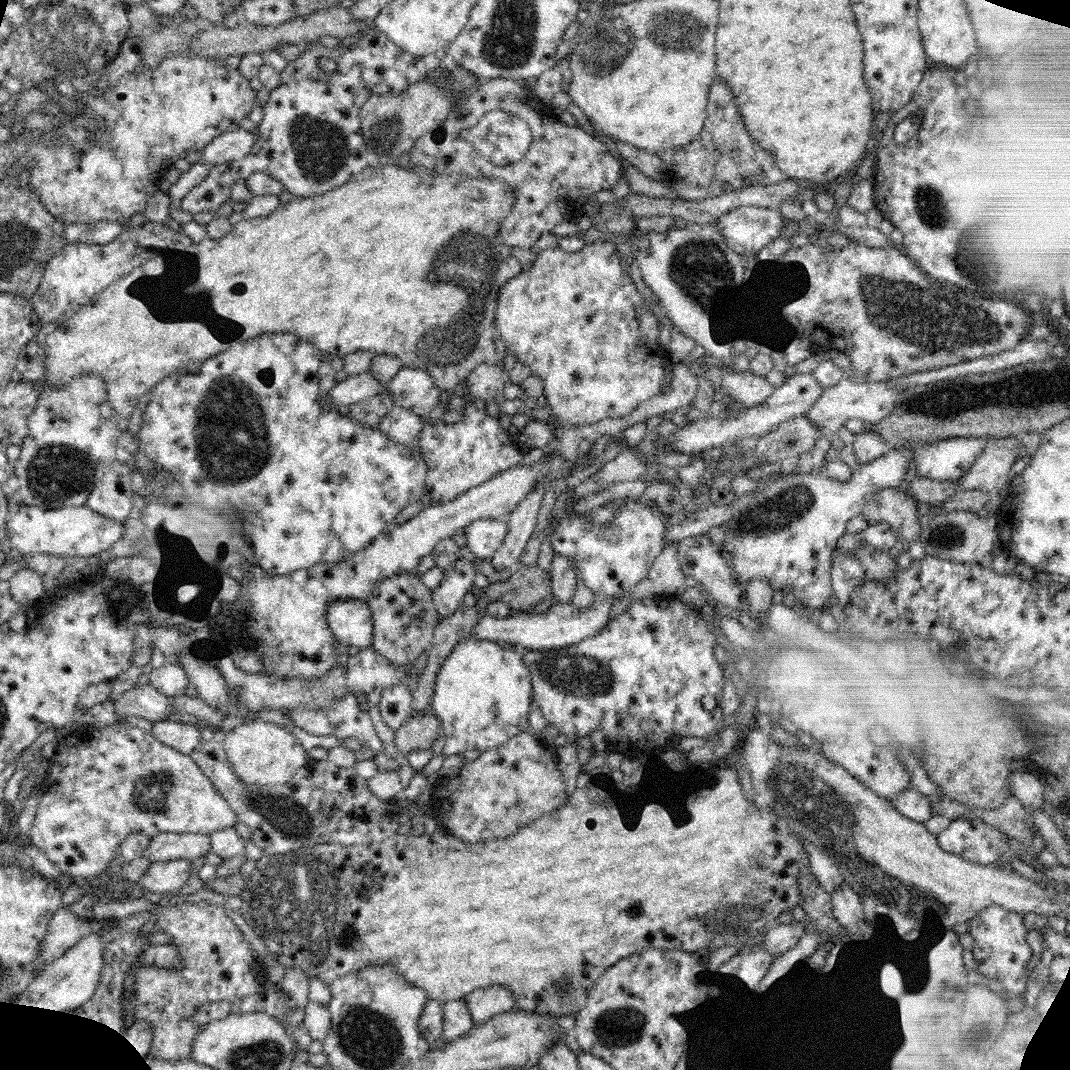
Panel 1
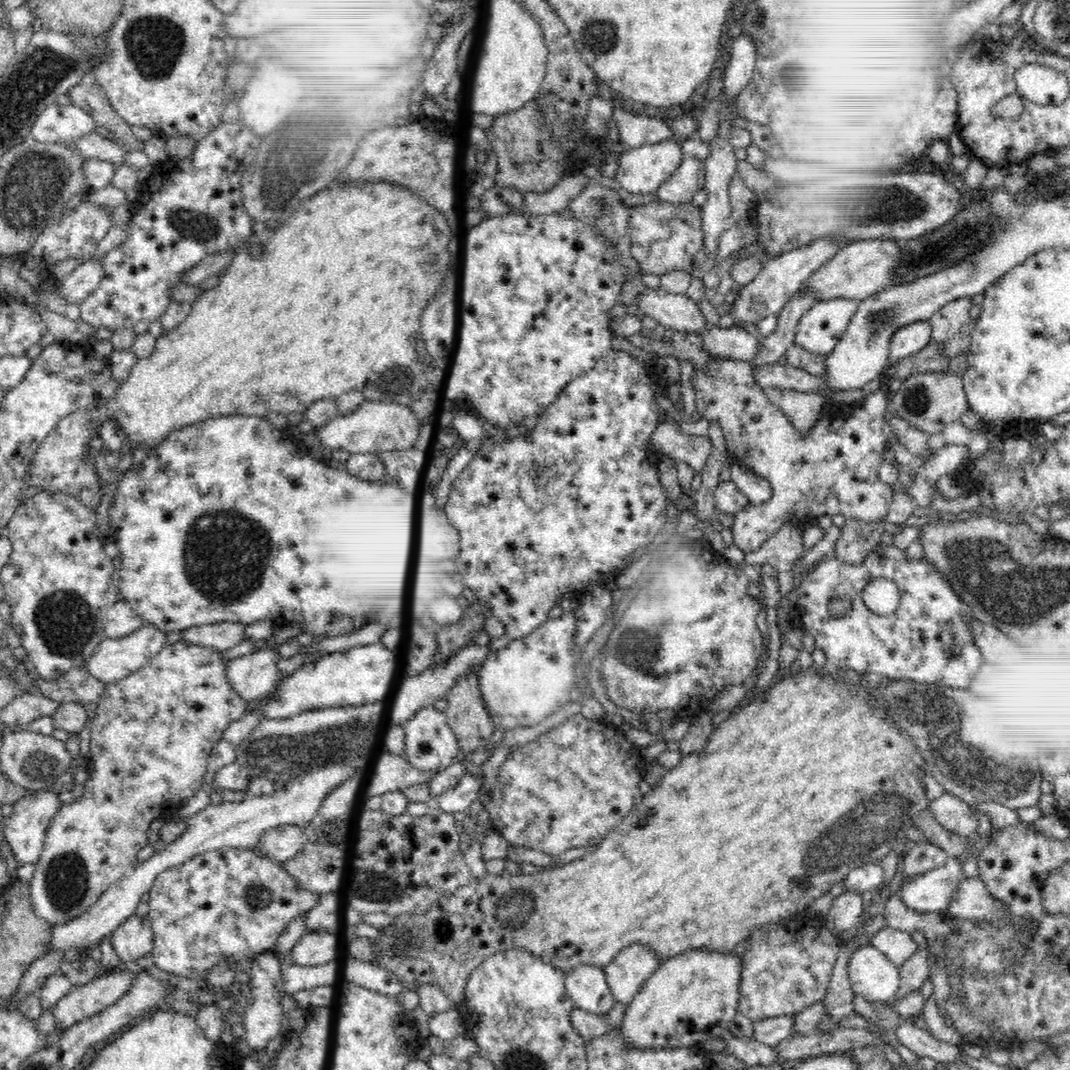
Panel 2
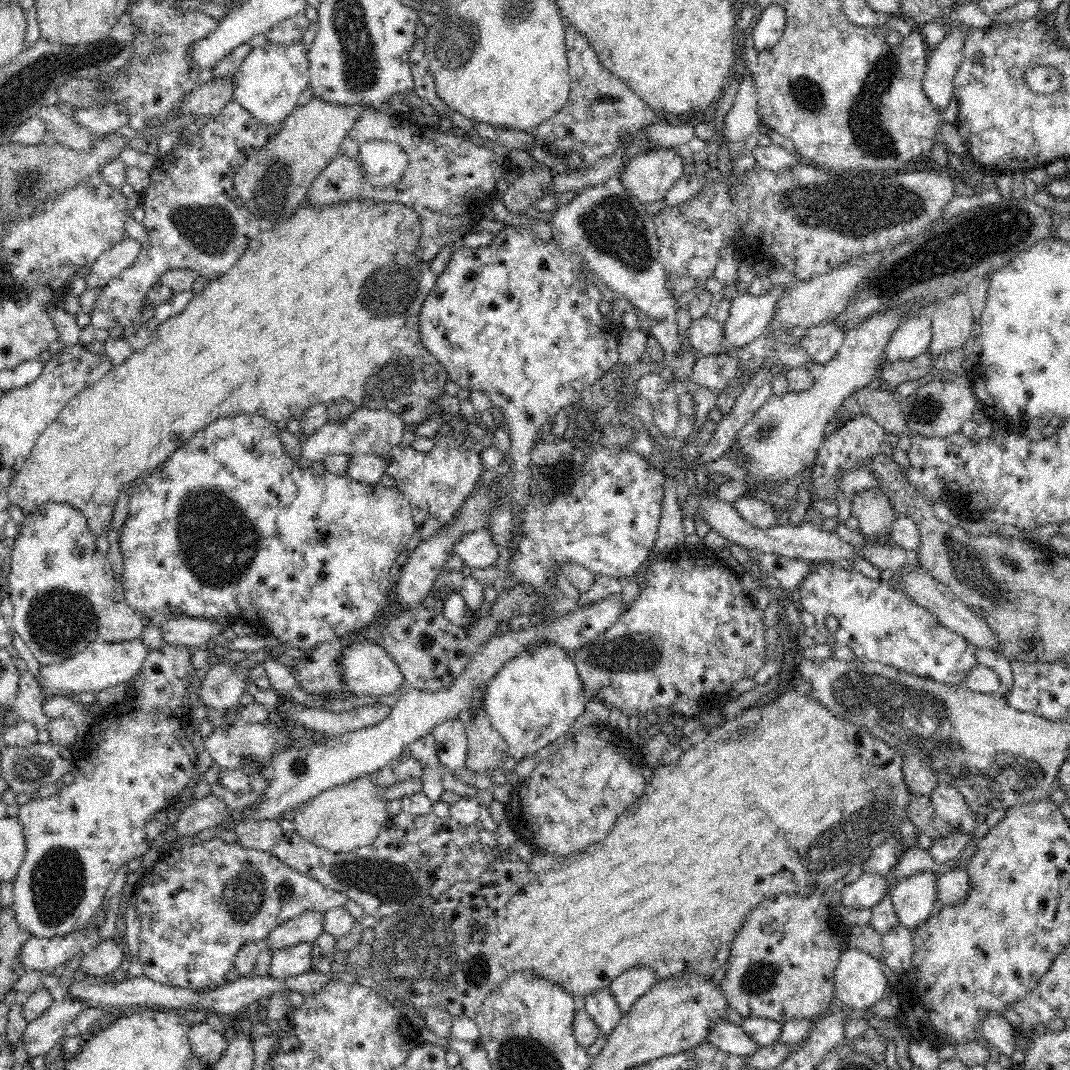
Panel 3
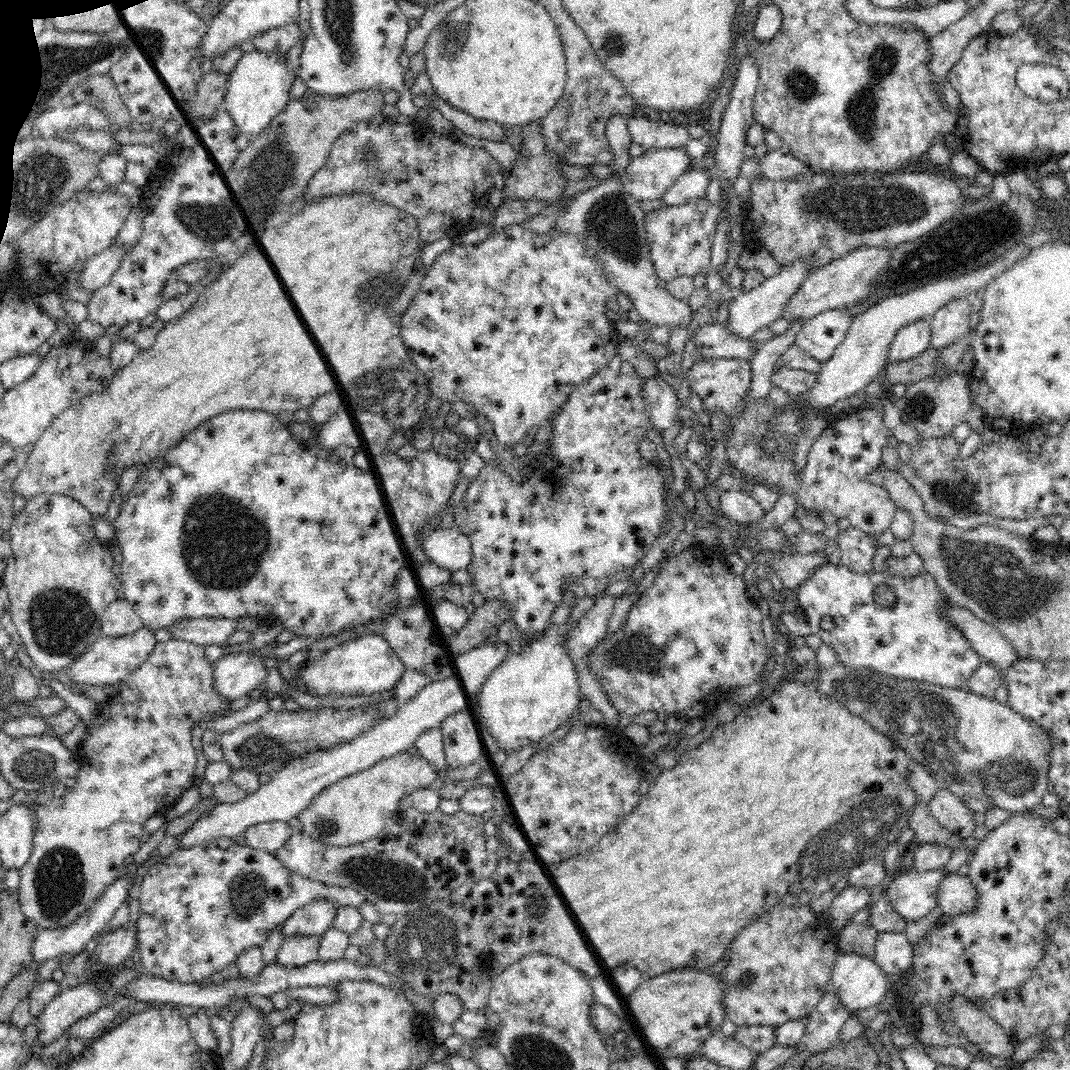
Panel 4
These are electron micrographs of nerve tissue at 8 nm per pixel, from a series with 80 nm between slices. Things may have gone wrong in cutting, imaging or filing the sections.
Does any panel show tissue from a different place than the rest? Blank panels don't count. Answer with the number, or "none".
none

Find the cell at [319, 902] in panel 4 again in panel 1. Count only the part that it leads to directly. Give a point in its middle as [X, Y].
[167, 847]

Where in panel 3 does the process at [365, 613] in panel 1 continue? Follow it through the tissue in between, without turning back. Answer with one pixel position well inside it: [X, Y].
[367, 669]

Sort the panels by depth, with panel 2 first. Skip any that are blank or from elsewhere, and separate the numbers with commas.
2, 4, 3, 1

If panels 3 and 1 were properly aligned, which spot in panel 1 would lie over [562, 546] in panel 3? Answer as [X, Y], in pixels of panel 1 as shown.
[557, 554]

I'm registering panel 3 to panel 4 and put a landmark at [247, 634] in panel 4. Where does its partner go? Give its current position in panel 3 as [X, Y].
[241, 637]

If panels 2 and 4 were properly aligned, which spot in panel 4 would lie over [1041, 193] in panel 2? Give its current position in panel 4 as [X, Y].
[1042, 194]

